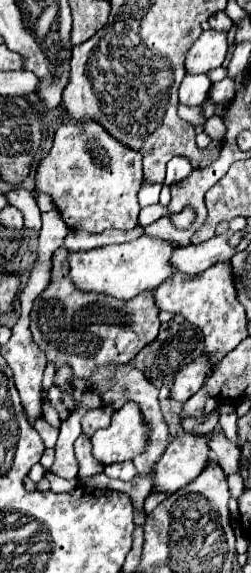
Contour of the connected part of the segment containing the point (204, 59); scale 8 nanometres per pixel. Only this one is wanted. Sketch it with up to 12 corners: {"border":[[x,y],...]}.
{"border":[[205,30],[191,46],[191,74],[219,68],[227,54],[227,32]]}

